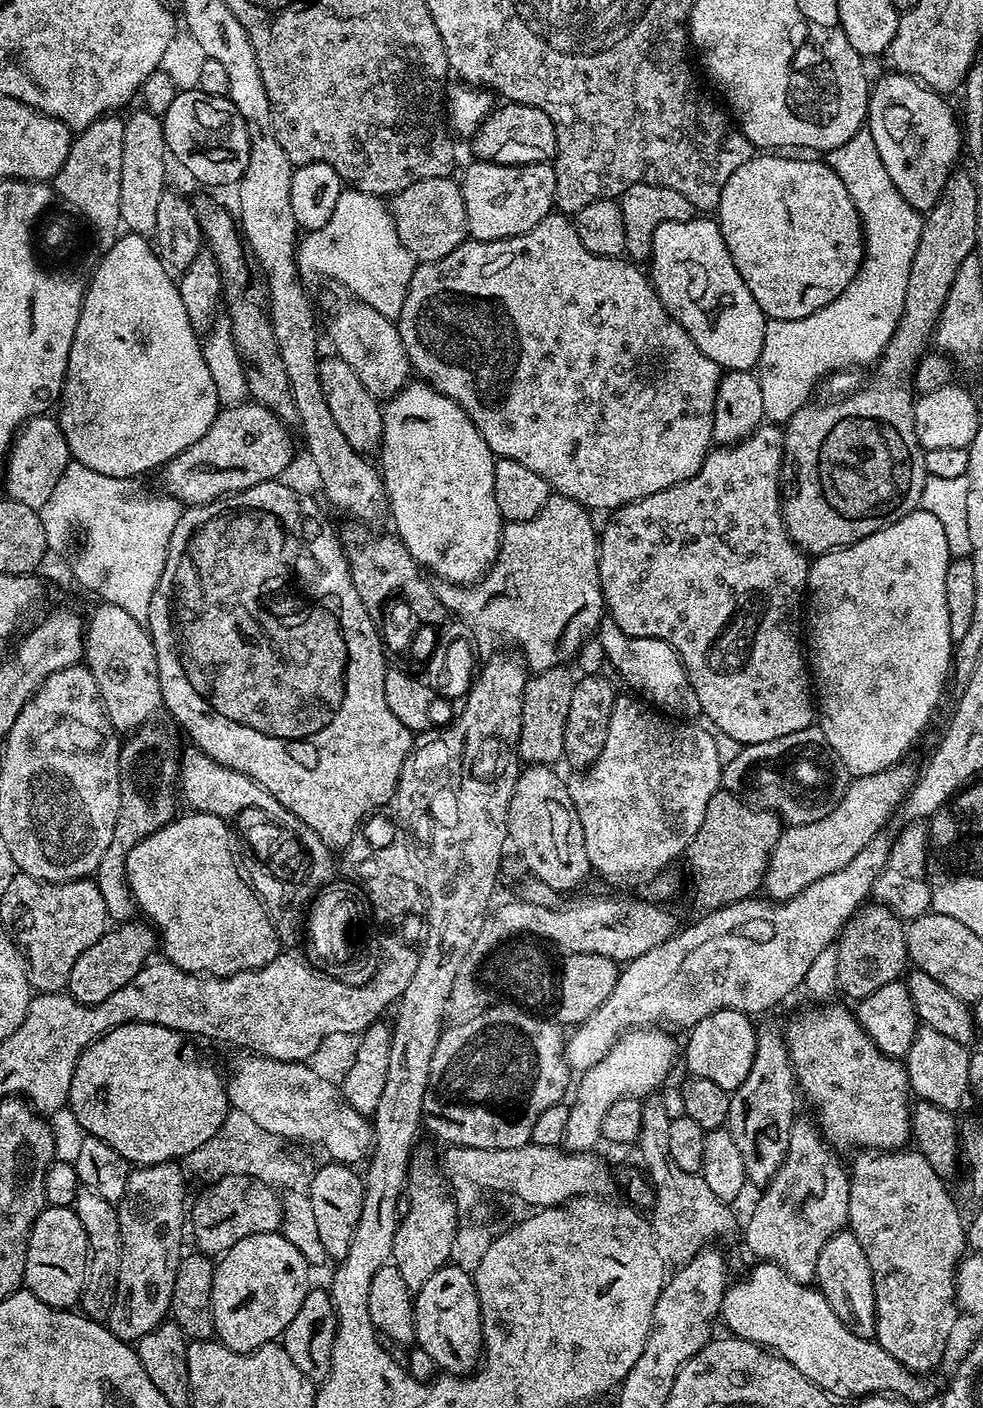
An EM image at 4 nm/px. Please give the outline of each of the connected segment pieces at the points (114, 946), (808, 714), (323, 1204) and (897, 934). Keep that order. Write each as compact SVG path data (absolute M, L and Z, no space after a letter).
M117 923L104 933L101 940L94 942L94 946L86 949L82 958L78 958L78 962L74 962L74 970L70 970L70 978L66 985L69 996L83 1004L100 1004L106 998L110 998L114 990L126 986L126 982L134 978L134 974L144 969L144 965L149 963L151 957L148 955L155 948L157 951L158 936L147 923L132 923Z
M771 422L761 423L752 435L747 436L745 440L741 440L735 446L716 446L708 453L708 457L704 459L704 465L698 470L698 474L694 474L689 480L684 480L681 484L670 486L666 490L662 490L658 494L650 494L646 498L637 500L635 504L626 504L623 508L615 513L616 516L612 520L612 524L616 527L616 537L613 538L610 533L601 531L598 536L598 551L600 553L600 588L604 591L604 603L606 605L607 615L615 622L615 624L631 637L640 637L642 639L660 639L666 642L680 656L681 662L684 664L685 672L688 675L690 686L694 688L694 692L698 694L698 702L700 703L701 713L706 717L709 716L726 735L732 740L737 740L740 746L749 744L761 744L762 742L770 742L774 738L786 738L786 734L798 734L798 730L806 730L813 727L814 724L814 688L810 683L810 668L806 663L806 652L802 647L802 593L808 586L808 569L810 560L805 553L797 548L793 540L788 539L788 527L784 524L784 511L780 509L780 501L782 493L780 491L780 467L784 461L784 434L777 425Z
M327 1162L316 1173L310 1176L306 1193L313 1208L315 1225L322 1242L322 1253L329 1256L332 1262L346 1258L348 1247L352 1241L354 1230L358 1226L358 1218L362 1218L362 1202L364 1201L364 1181L355 1167L339 1162Z
M870 905L861 907L851 917L836 942L836 957L839 960L837 987L856 1002L882 985L899 979L905 971L904 964L908 962L907 929L903 921L887 905Z

